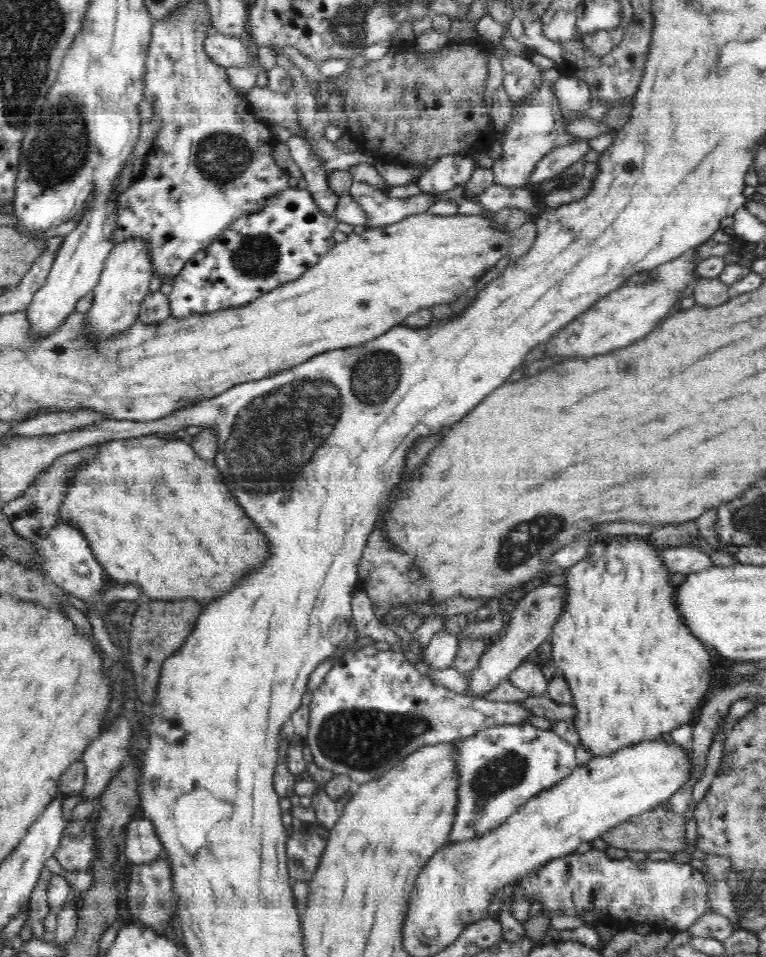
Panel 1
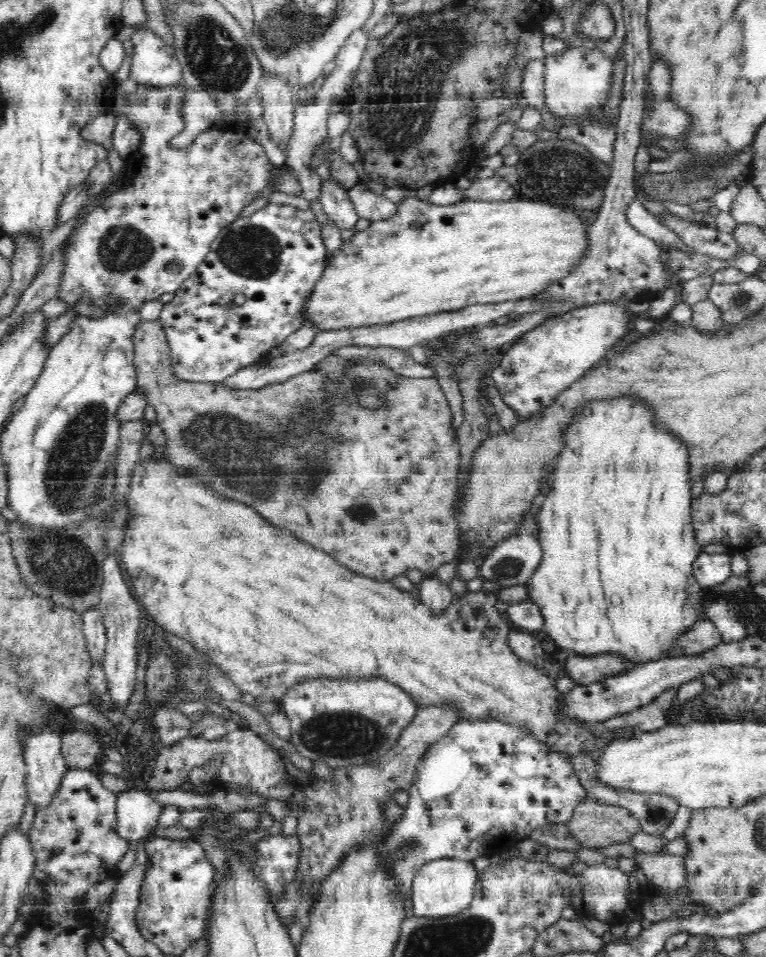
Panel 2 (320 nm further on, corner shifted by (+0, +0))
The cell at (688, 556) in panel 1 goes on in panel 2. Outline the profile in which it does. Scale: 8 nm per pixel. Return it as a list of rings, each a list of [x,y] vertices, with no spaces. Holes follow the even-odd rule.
[[[701,552],[694,562],[693,575],[703,589],[726,582],[734,575],[731,570],[730,555]]]

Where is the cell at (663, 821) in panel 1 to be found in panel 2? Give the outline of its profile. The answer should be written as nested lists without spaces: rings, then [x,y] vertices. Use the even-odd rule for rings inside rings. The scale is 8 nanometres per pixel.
[[[593,799],[581,800],[572,816],[565,822],[572,838],[576,838],[586,849],[604,849],[612,844],[628,842],[641,830],[641,823],[631,811],[621,806],[598,803]]]

